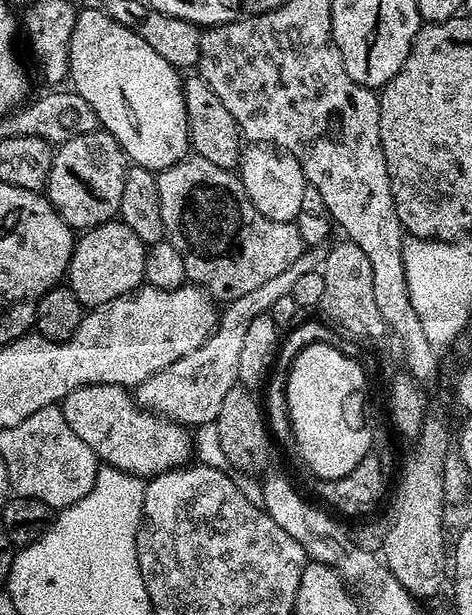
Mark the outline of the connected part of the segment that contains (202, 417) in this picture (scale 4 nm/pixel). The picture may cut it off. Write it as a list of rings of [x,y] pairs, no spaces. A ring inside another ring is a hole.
[[[306,249],[283,273],[271,277],[264,285],[259,285],[251,293],[243,293],[235,301],[231,301],[220,312],[216,327],[191,353],[179,357],[167,369],[159,369],[147,381],[136,384],[135,398],[146,411],[152,411],[164,415],[166,419],[172,419],[174,423],[182,425],[200,425],[212,423],[216,420],[219,409],[223,405],[223,397],[227,397],[227,389],[238,386],[237,374],[239,373],[239,353],[243,349],[243,340],[251,321],[260,315],[268,315],[271,305],[279,301],[279,297],[287,297],[293,294],[295,281],[303,277],[303,273],[311,273],[318,270],[323,255],[320,250]]]

